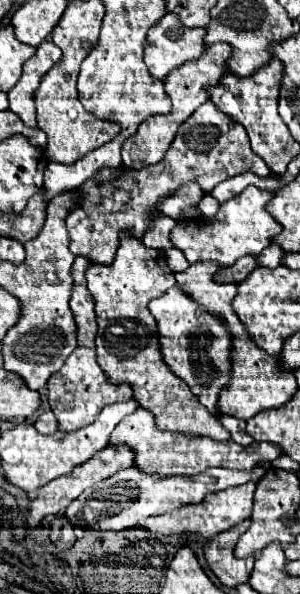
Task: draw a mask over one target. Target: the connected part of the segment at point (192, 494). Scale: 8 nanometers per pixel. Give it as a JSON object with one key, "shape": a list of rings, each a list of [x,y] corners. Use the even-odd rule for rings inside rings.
{"shape":[[[136,467],[122,469],[120,473],[108,477],[106,481],[100,481],[92,485],[90,489],[82,491],[78,499],[74,499],[66,511],[62,513],[72,527],[82,527],[82,529],[100,529],[100,531],[122,531],[122,529],[132,529],[146,517],[156,517],[160,513],[174,511],[182,505],[190,503],[200,503],[208,493],[218,493],[228,487],[238,487],[244,485],[246,481],[258,481],[266,471],[260,467],[254,467],[252,471],[232,471],[232,469],[206,469],[200,475],[194,477],[152,477]]]}

